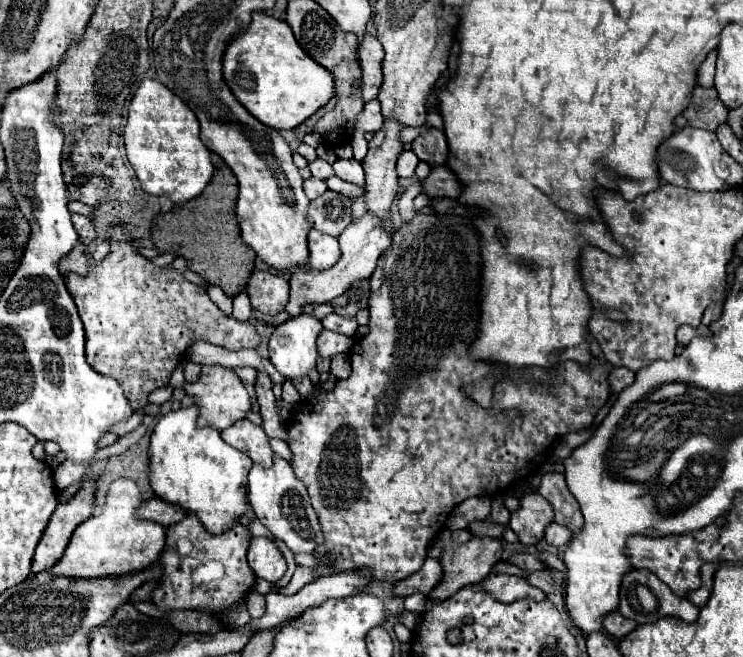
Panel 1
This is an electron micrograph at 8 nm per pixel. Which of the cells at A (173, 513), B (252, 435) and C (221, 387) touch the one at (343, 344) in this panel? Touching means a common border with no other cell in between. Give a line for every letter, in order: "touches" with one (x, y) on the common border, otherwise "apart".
A: apart
B: apart
C: apart

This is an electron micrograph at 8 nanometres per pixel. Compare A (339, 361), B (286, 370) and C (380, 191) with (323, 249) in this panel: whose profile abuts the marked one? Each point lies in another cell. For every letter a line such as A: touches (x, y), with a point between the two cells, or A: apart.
A: apart
B: apart
C: apart

